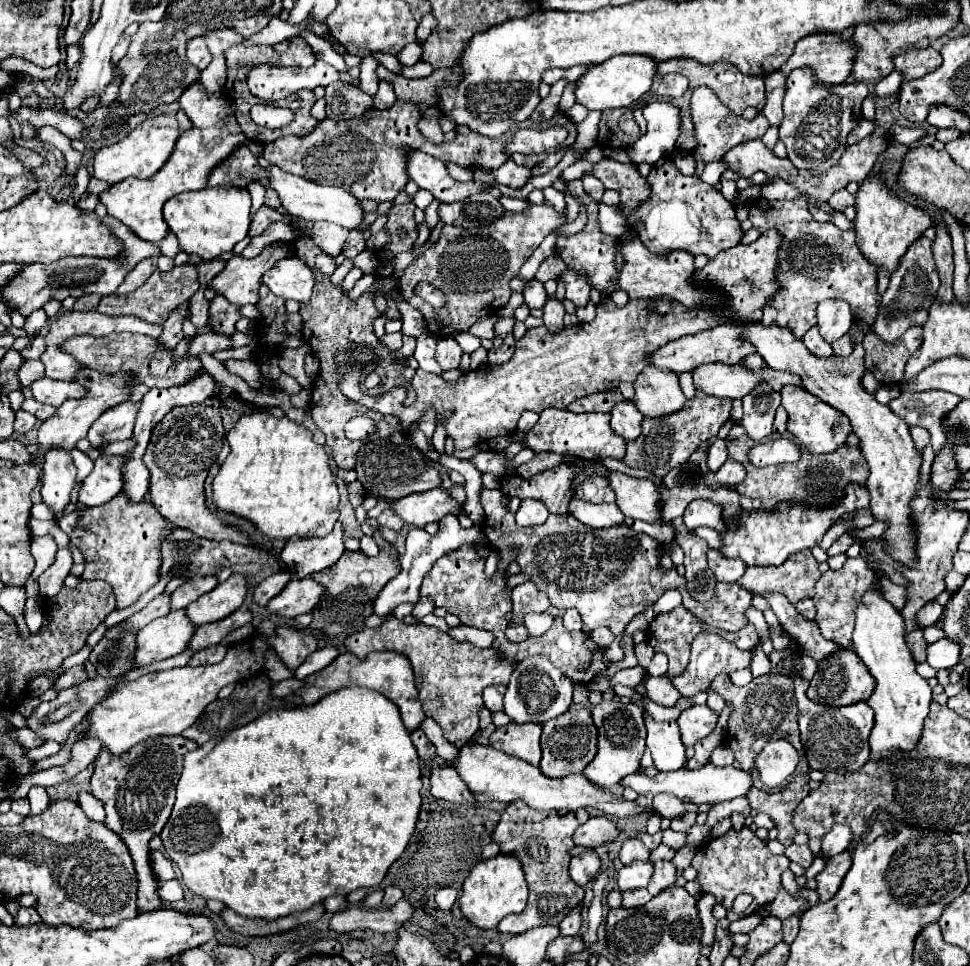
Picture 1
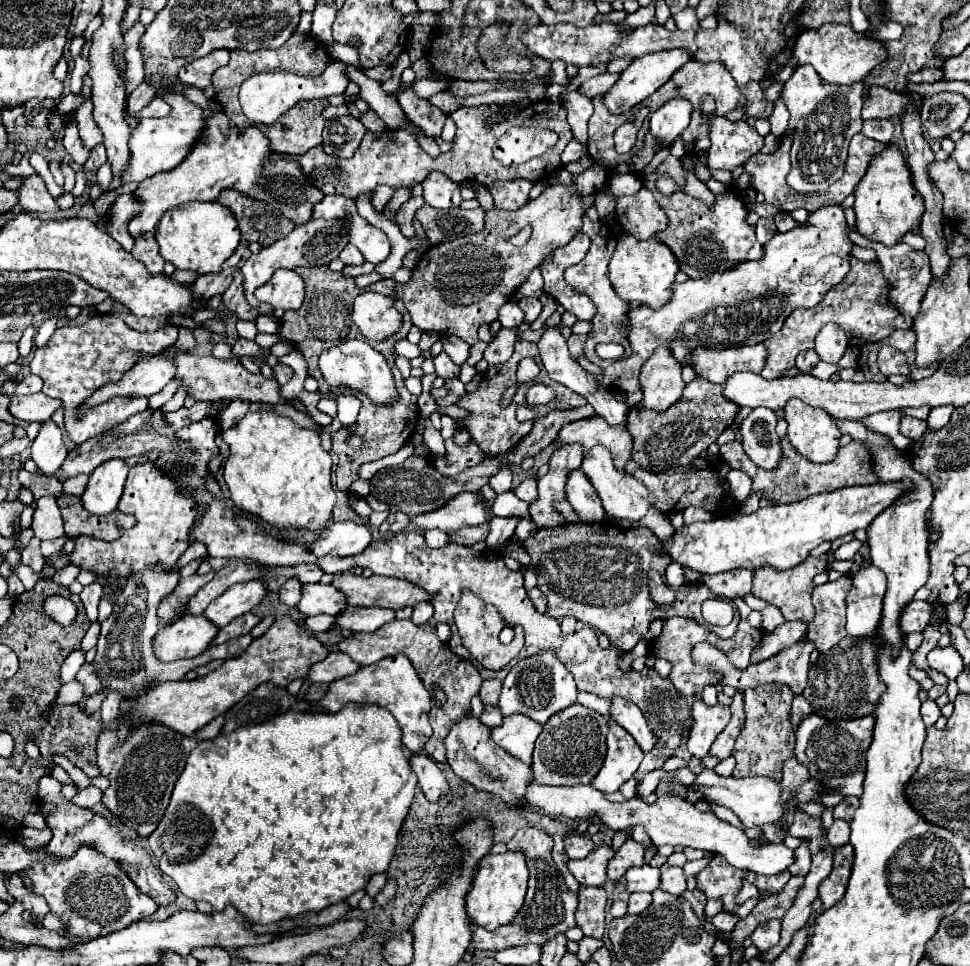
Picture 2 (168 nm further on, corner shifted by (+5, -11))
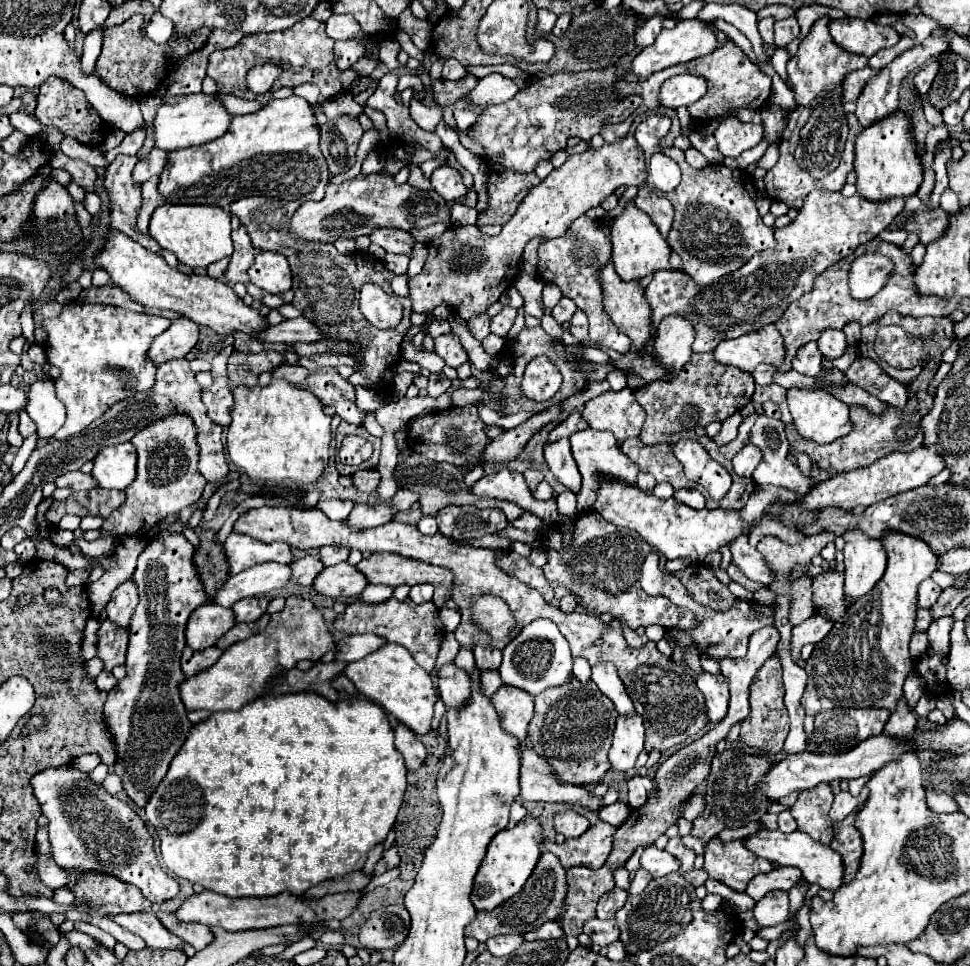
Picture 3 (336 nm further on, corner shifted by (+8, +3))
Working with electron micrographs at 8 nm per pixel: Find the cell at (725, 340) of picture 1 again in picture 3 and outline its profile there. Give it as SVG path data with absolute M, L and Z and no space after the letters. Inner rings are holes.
M765 325L759 331L747 333L745 337L725 339L713 351L717 363L731 365L749 373L753 373L759 363L779 365L783 355L785 351L781 333L777 333L775 325Z

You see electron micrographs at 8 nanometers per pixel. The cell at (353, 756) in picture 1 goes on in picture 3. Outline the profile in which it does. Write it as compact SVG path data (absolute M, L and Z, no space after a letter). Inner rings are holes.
M317 693L265 695L239 711L219 711L213 713L207 721L191 727L185 745L179 749L177 757L169 765L169 773L165 775L159 789L145 805L145 817L153 827L153 831L157 833L157 837L161 839L163 863L177 877L187 879L191 883L199 883L205 889L223 893L227 897L271 897L285 891L301 895L317 883L335 877L345 877L349 871L363 869L369 851L387 837L387 833L395 823L407 787L405 775L407 775L405 761L393 743L393 729L381 705L359 697L331 703Z

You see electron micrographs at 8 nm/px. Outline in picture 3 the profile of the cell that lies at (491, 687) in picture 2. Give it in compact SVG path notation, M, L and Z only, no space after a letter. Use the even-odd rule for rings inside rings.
M475 645L473 655L475 655L477 669L481 669L481 671L495 671L501 665L501 651L499 649L487 649L487 647Z

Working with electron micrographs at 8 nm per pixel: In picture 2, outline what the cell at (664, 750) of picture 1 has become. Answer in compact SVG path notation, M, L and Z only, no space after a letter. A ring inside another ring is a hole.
M612 697L610 699L610 719L616 721L622 729L632 733L636 743L642 747L642 751L652 751L656 747L656 737L648 729L648 723L642 715L642 711L624 697Z

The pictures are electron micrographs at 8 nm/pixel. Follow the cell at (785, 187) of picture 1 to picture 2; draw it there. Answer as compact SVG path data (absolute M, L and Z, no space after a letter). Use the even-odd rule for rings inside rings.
M852 233L850 239L860 245L860 247L872 247L878 255L878 261L882 263L884 267L884 277L888 279L890 283L890 303L902 311L906 317L916 317L916 311L920 309L920 301L928 289L928 283L932 281L932 271L930 271L930 261L928 261L928 255L924 251L916 251L914 247L910 245L904 245L904 243L896 243L892 247L886 247L886 245L880 245L880 243L874 243L866 237L862 237L860 233Z

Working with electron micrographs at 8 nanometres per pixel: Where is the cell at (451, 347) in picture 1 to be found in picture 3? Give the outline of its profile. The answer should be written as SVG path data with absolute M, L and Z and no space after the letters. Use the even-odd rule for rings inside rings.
M441 335L434 338L434 352L436 352L449 367L459 367L467 361L467 353L459 343L457 335Z

